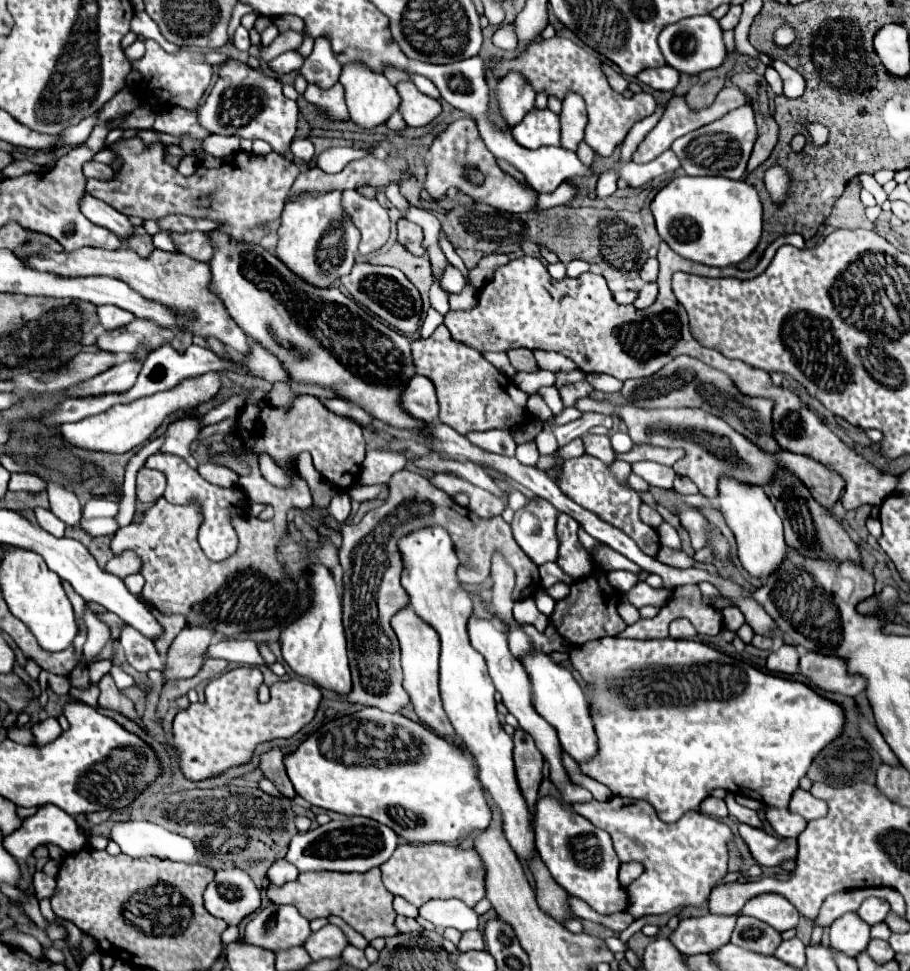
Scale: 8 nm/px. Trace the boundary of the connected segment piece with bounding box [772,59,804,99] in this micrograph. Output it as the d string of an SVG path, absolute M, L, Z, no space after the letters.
M776 59L772 65L774 65L774 69L780 73L780 77L782 77L782 81L784 81L782 95L788 97L788 99L798 99L798 97L802 97L802 93L804 93L804 77L800 77L800 75L796 73L796 69L788 67L784 61L778 61L778 59Z

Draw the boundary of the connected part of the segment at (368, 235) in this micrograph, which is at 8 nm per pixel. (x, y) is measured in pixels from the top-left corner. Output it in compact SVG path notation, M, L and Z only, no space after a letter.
M348 189L342 193L342 211L362 235L358 245L360 255L368 255L386 245L390 237L390 217L376 199L366 199L358 191Z

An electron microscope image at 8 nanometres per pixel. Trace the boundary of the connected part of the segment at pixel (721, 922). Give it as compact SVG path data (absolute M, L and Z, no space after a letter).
M704 915L680 921L678 929L670 935L670 941L682 955L698 955L698 953L714 953L718 947L730 941L732 929L736 923L736 915L720 917L720 915Z

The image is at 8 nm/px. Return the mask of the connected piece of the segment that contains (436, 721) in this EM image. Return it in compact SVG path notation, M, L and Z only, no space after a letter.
M412 607L400 609L392 617L392 629L400 641L402 649L402 669L404 669L404 689L410 695L410 701L416 709L416 715L420 721L438 733L440 737L454 737L452 723L448 721L442 701L440 701L440 691L438 691L438 657L440 657L440 639L434 627L430 627L426 621L422 621Z

